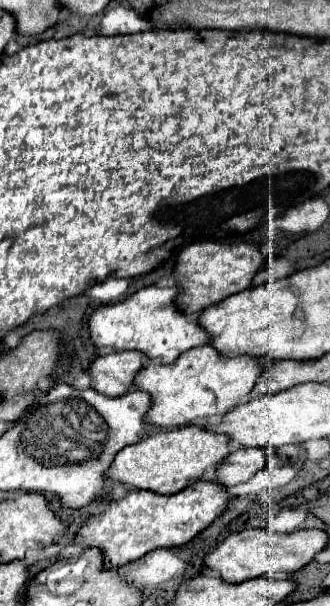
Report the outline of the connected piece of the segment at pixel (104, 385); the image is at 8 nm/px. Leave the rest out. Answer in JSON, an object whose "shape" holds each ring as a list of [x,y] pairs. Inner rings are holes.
{"shape":[[[112,352],[98,356],[90,362],[90,388],[104,396],[122,396],[130,390],[136,372],[144,366],[146,358],[136,352]]]}

